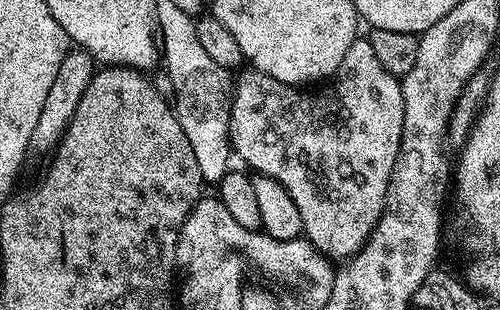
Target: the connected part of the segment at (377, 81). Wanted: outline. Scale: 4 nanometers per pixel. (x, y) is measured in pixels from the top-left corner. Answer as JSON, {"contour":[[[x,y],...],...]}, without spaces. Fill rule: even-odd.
{"contour":[[[358,39],[347,47],[347,55],[343,55],[343,63],[338,67],[328,83],[322,84],[314,93],[308,93],[308,88],[288,85],[279,79],[271,79],[271,75],[256,71],[242,72],[235,81],[235,88],[232,90],[232,109],[230,111],[229,140],[232,144],[232,152],[238,157],[241,156],[248,168],[254,174],[262,177],[270,177],[279,182],[295,199],[295,207],[299,207],[299,219],[303,219],[303,233],[317,250],[324,253],[330,259],[348,259],[357,253],[365,245],[366,237],[371,235],[371,231],[377,226],[377,220],[381,217],[381,212],[385,209],[385,196],[389,180],[393,174],[393,168],[399,155],[401,146],[401,136],[403,135],[403,91],[401,81],[393,77],[379,64],[371,43],[367,39]]]}

